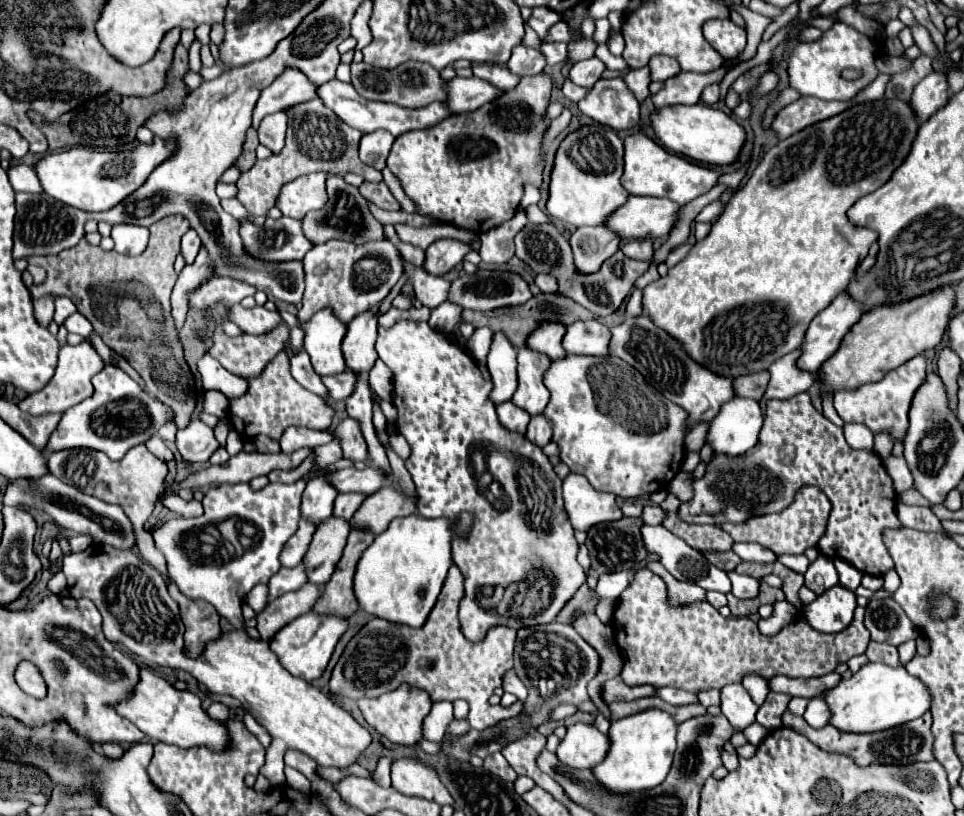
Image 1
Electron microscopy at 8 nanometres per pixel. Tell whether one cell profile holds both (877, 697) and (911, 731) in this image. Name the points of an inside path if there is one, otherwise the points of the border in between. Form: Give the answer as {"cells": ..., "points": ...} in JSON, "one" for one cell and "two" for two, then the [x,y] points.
{"cells":"two","points":[[857,733],[865,734],[889,730],[894,728],[894,726],[901,726],[906,724],[906,722],[921,718],[926,712],[930,711]]}

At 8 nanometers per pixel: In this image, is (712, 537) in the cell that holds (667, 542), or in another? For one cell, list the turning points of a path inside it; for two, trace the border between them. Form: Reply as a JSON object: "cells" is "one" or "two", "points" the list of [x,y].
{"cells":"two","points":[[662,523],[662,526],[670,530],[674,536],[685,540],[691,547],[704,554]]}

